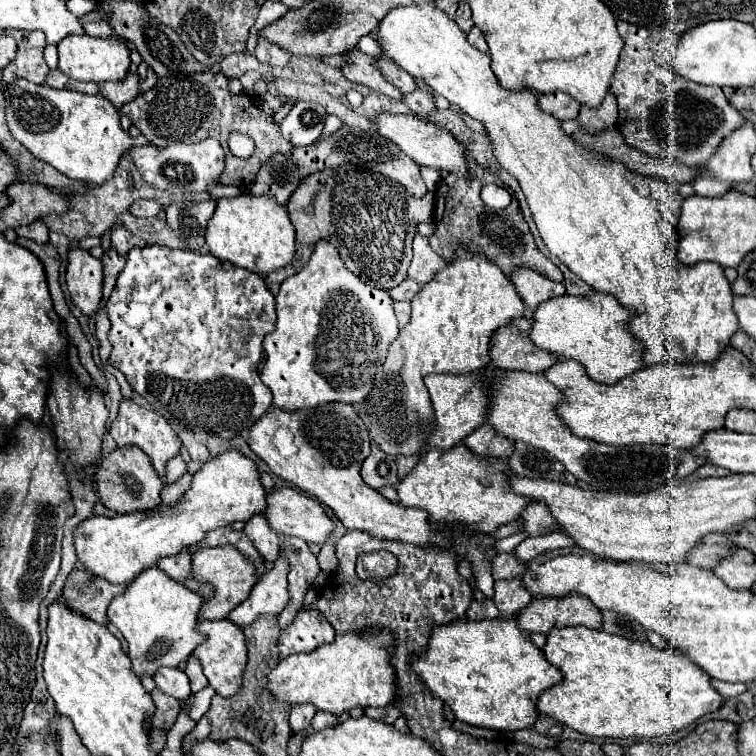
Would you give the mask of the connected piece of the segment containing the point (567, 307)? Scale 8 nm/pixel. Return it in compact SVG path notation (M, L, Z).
M590 292L586 296L560 296L546 300L538 306L532 320L530 338L532 342L556 354L558 358L572 358L578 360L588 376L602 384L616 384L622 378L634 374L642 362L642 348L638 338L628 330L634 312L624 308L612 294L604 292Z

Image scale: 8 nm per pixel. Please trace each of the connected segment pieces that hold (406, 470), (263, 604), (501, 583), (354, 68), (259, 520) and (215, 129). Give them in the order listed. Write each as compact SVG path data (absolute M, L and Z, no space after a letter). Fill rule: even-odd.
M400 456L396 460L396 464L398 464L398 478L406 478L412 472L412 468L416 466L416 462L418 462L418 456Z
M282 551L280 552L274 568L270 572L266 572L258 584L252 590L252 596L242 602L230 616L228 620L232 620L236 626L244 628L246 622L254 622L254 618L258 618L260 614L276 614L280 616L282 606L288 604L288 558Z
M510 578L510 580L496 580L494 584L494 604L500 610L502 618L512 618L518 614L528 602L532 594L522 586L522 578Z
M356 46L352 50L348 50L344 56L346 56L346 64L340 68L344 78L348 78L350 82L364 84L364 86L368 86L372 90L378 90L378 92L386 94L388 98L402 100L402 92L396 86L392 86L390 82L384 80L380 70L374 66L372 56L362 54Z
M256 514L254 518L250 518L246 522L246 528L244 528L244 534L252 540L254 548L260 550L262 558L266 562L274 562L278 558L278 552L280 552L280 538L278 534L268 526L266 518L262 514Z
M198 72L186 76L166 76L156 82L146 94L134 98L120 109L130 118L132 124L148 138L154 146L168 146L174 142L192 144L202 138L214 136L220 140L226 152L226 170L220 176L220 184L232 184L238 188L248 188L258 170L274 156L274 154L290 154L290 142L282 138L278 122L272 116L262 114L256 106L256 98L252 94L232 94L228 88L228 78L222 72ZM230 132L242 132L254 138L256 152L242 160L230 154L228 136Z

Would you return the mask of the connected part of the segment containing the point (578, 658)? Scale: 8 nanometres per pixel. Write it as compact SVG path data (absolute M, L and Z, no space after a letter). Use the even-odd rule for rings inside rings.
M572 626L550 630L544 654L554 666L562 670L564 680L554 688L542 692L542 696L538 698L540 714L552 716L586 736L594 738L668 736L722 706L722 696L710 684L710 676L676 646L668 646L666 650L662 650L650 644L648 640L630 640L620 638L618 634L608 634L604 630Z

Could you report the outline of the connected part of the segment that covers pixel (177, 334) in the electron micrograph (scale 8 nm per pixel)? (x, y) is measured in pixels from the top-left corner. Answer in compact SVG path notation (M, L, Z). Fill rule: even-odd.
M146 246L146 248L132 248L128 252L128 262L126 268L122 270L122 274L116 280L116 286L106 302L106 312L108 312L108 320L110 320L110 332L108 332L108 340L112 344L112 352L110 352L110 362L114 368L118 368L128 384L142 396L148 400L148 404L160 414L164 416L170 424L174 426L182 426L188 428L192 432L208 432L220 438L236 438L246 434L254 422L270 408L272 404L272 394L270 390L266 390L266 386L260 380L260 372L258 372L258 364L262 364L264 360L264 336L268 332L274 330L276 324L276 308L274 308L274 296L272 292L266 288L262 276L252 274L244 268L238 268L230 262L218 260L212 254L198 254L192 250L172 250L166 246Z

